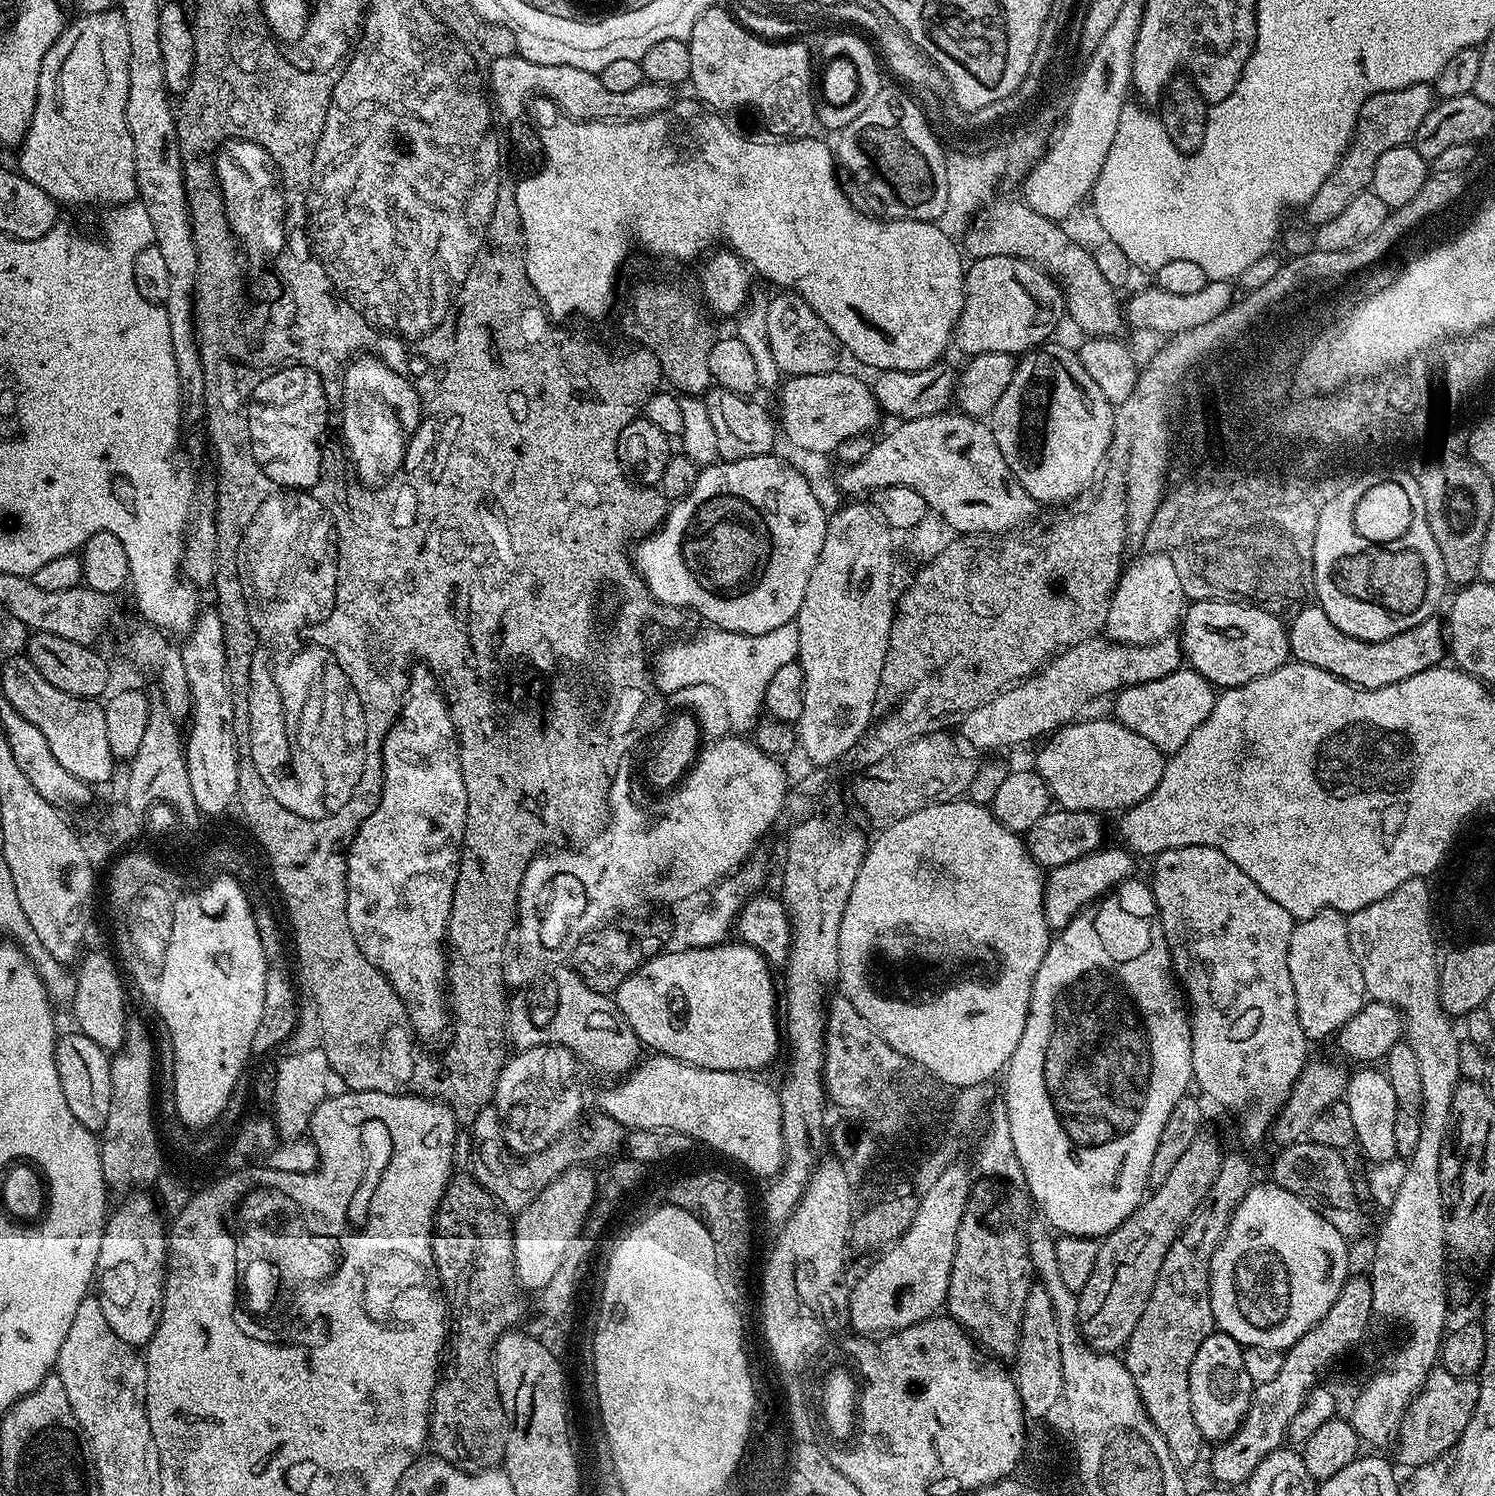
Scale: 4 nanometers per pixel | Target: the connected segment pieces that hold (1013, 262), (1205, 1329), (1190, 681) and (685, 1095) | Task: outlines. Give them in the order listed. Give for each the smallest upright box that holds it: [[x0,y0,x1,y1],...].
[[954,256,1066,357],[1122,1152,1253,1470],[1114,666,1217,754],[599,1054,784,1178]]

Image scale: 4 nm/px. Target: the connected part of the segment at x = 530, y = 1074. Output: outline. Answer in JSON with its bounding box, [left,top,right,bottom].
[494,1045,585,1158]

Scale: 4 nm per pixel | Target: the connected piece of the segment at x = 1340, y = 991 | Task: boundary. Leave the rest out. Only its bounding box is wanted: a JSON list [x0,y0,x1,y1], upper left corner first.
[1288,908,1366,1041]

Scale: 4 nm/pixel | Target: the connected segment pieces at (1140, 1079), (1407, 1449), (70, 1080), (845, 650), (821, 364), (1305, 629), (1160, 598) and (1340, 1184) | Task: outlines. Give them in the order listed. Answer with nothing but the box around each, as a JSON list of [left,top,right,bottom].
[[1002,878,1192,1238],[1395,1366,1478,1470],[56,1030,112,1134],[794,504,896,766],[768,290,842,376],[1287,606,1446,688],[1103,551,1186,644],[1271,1142,1368,1238]]

